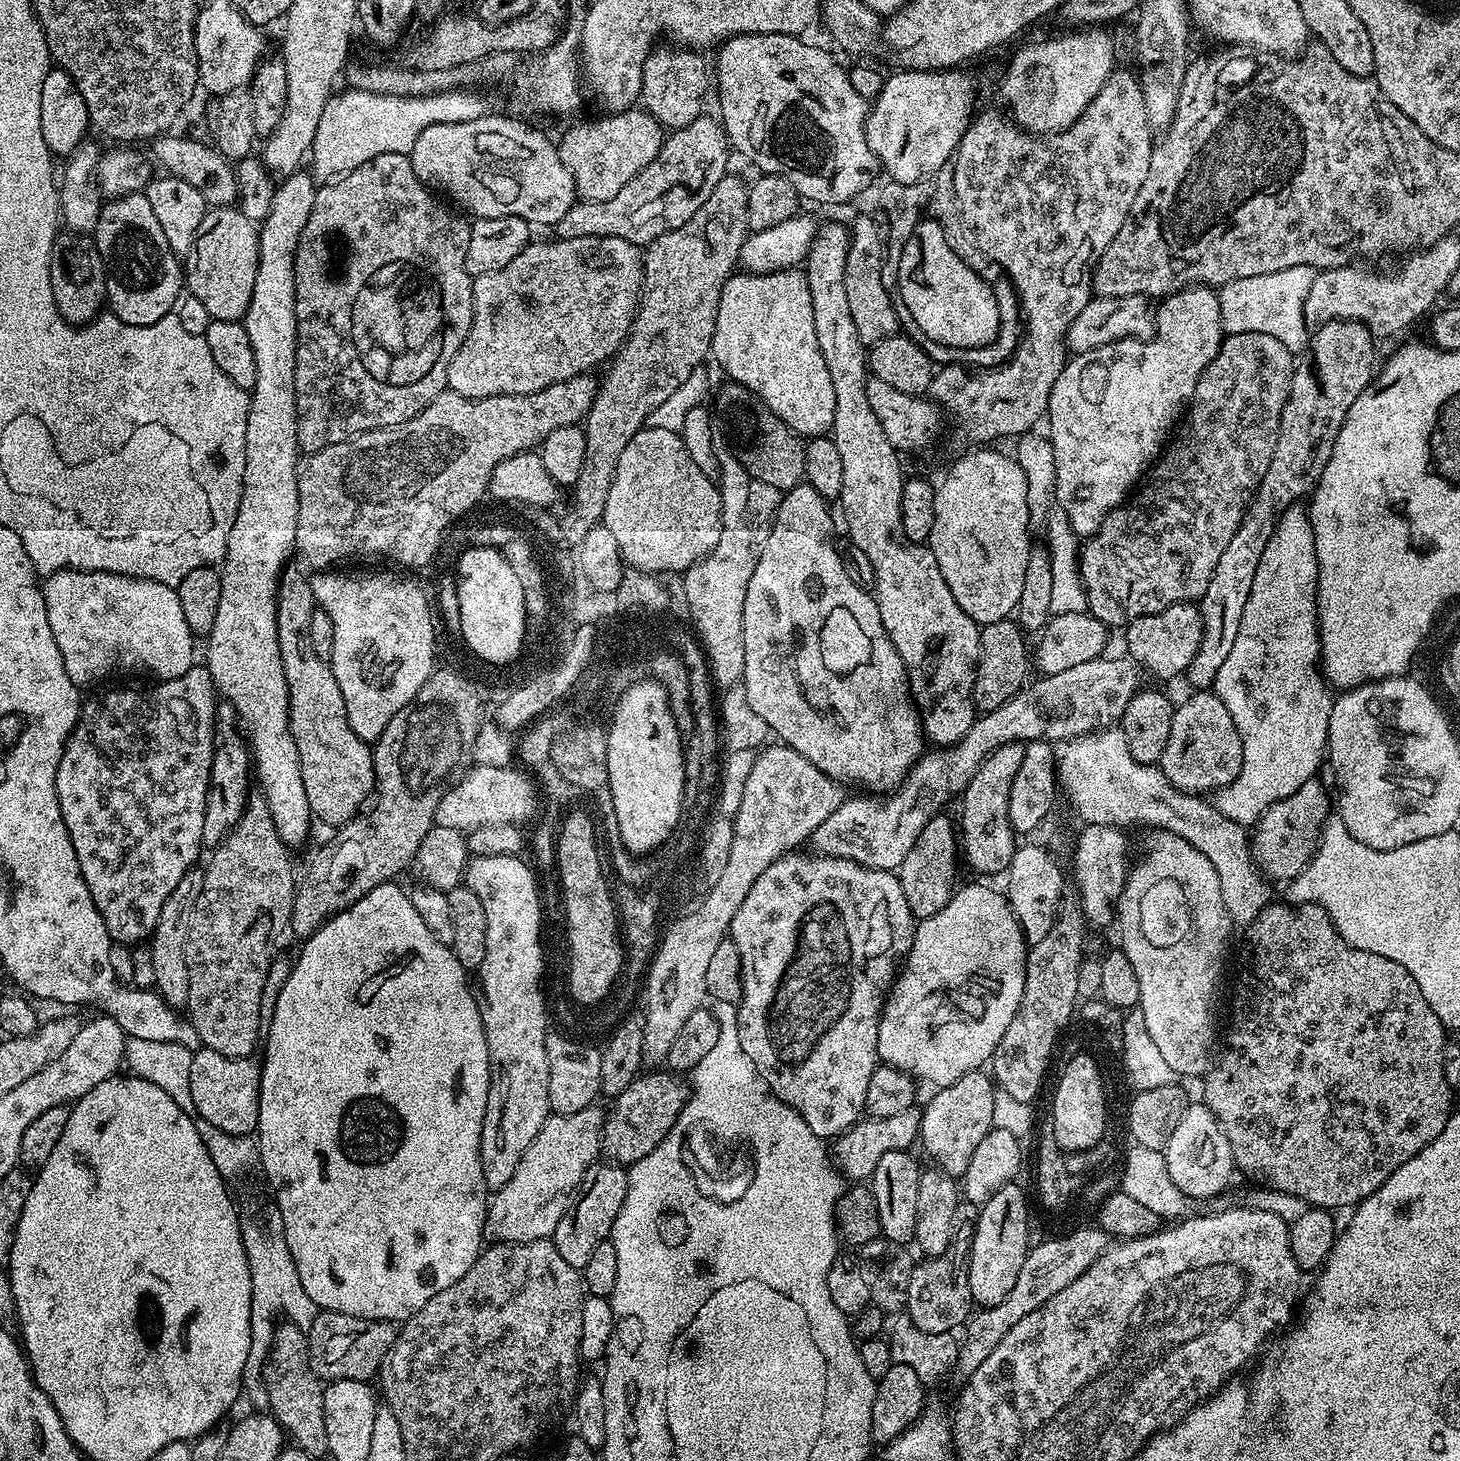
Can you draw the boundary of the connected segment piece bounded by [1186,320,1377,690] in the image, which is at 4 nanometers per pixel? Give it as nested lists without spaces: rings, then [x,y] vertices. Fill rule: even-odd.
[[[1331,320],[1311,333],[1310,343],[1303,353],[1304,361],[1296,364],[1290,398],[1286,398],[1286,406],[1282,410],[1282,422],[1278,426],[1278,442],[1274,446],[1274,458],[1270,458],[1270,470],[1266,470],[1238,530],[1234,530],[1234,538],[1230,538],[1222,558],[1218,558],[1218,566],[1210,578],[1210,586],[1206,586],[1206,594],[1198,601],[1204,633],[1198,654],[1194,654],[1186,673],[1186,680],[1193,684],[1193,689],[1208,690],[1215,685],[1218,670],[1222,670],[1222,662],[1226,662],[1226,654],[1230,654],[1234,638],[1238,638],[1238,626],[1242,626],[1242,610],[1246,610],[1246,598],[1250,598],[1250,586],[1254,586],[1254,574],[1258,574],[1262,550],[1266,550],[1266,542],[1270,542],[1280,515],[1292,505],[1311,497],[1322,478],[1322,470],[1326,470],[1326,462],[1330,462],[1330,454],[1334,454],[1334,442],[1338,438],[1338,430],[1342,430],[1342,422],[1350,406],[1354,406],[1358,394],[1362,394],[1362,390],[1373,383],[1374,369],[1377,367],[1375,343],[1377,341],[1372,331],[1357,320]]]

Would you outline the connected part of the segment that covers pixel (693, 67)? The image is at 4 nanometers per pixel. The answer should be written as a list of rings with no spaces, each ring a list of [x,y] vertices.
[[[683,46],[653,47],[644,63],[640,100],[647,112],[665,129],[690,126],[705,111],[704,99],[710,96],[710,64],[699,51]]]

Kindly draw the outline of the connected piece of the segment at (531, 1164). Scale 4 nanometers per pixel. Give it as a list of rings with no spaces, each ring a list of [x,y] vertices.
[[[600,1106],[578,1110],[578,1114],[549,1115],[534,1142],[526,1146],[514,1178],[491,1193],[484,1230],[489,1237],[493,1236],[493,1241],[525,1244],[551,1237],[588,1169],[601,1159],[605,1115],[605,1109]]]

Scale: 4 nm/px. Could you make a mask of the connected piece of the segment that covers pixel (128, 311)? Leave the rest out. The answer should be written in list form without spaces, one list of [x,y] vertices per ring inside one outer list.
[[[143,191],[109,199],[101,207],[94,231],[104,263],[105,299],[109,311],[127,325],[153,325],[176,307],[186,284],[181,257],[174,254]]]

